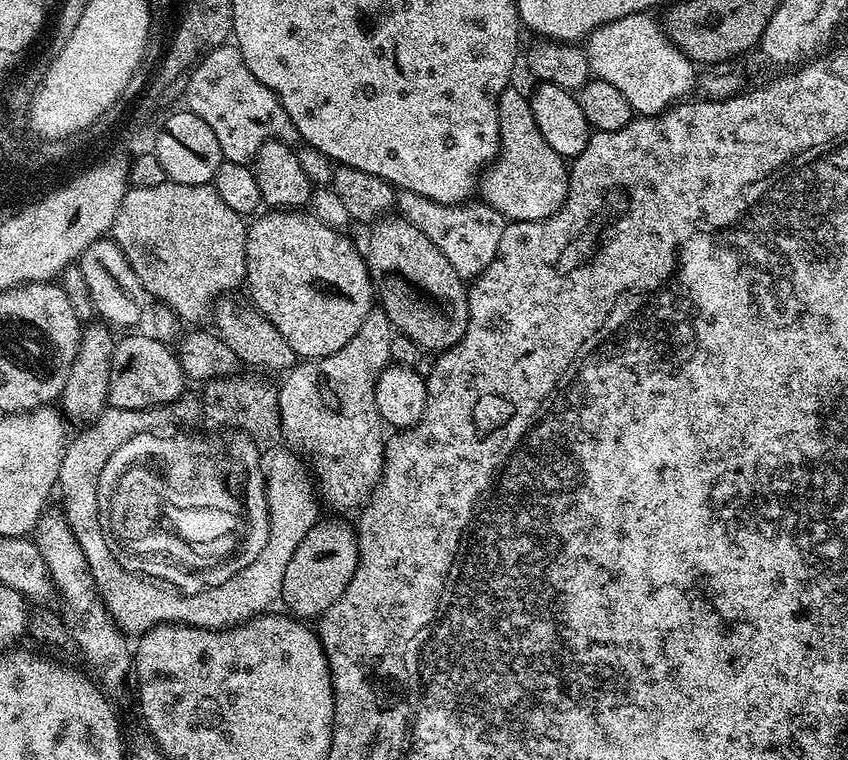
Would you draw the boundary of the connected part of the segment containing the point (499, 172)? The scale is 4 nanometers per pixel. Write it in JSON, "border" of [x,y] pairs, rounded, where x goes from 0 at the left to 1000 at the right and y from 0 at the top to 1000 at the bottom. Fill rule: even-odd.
{"border":[[[601,113],[587,134],[590,151],[590,203],[571,222],[564,238],[564,258],[570,267],[590,278],[599,292],[642,289],[665,268],[670,258],[671,217],[666,207],[649,197],[630,161],[626,130]]]}

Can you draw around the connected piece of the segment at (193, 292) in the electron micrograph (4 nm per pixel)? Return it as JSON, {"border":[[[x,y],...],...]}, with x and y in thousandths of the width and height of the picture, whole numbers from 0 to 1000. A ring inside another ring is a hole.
{"border":[[[195,239],[171,247],[152,246],[137,278],[130,301],[131,314],[151,341],[151,349],[163,361],[163,371],[175,383],[180,396],[193,400],[213,422],[236,421],[246,414],[261,387],[289,372],[290,355],[290,299],[289,286],[283,284],[245,242],[215,243]]]}

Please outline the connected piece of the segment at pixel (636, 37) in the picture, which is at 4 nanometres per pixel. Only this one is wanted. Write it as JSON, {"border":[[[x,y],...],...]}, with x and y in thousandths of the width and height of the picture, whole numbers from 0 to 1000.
{"border":[[[763,16],[743,18],[702,37],[691,54],[693,87],[704,105],[719,108],[743,134],[746,149],[776,153],[803,136],[821,108],[822,86],[783,43],[779,28]]]}

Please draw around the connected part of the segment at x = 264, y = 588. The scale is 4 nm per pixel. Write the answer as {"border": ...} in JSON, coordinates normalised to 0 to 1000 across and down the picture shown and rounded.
{"border":[[[131,534],[124,536],[114,553],[107,558],[96,562],[90,575],[79,580],[73,613],[71,614],[71,630],[68,633],[68,647],[75,651],[75,672],[73,680],[81,689],[86,699],[87,708],[92,711],[97,728],[101,732],[101,741],[106,755],[110,757],[111,768],[118,783],[119,792],[124,795],[125,803],[132,811],[133,818],[138,825],[152,838],[164,838],[166,832],[175,832],[183,821],[225,821],[228,826],[274,826],[278,821],[285,821],[289,816],[295,816],[300,811],[305,811],[322,799],[321,793],[330,789],[333,776],[333,759],[337,757],[337,743],[347,730],[347,724],[351,724],[351,713],[361,708],[361,703],[368,696],[369,689],[374,688],[373,663],[375,653],[370,646],[369,633],[366,630],[364,617],[360,607],[353,599],[343,593],[325,592],[320,596],[321,607],[314,612],[314,633],[316,650],[316,707],[309,716],[309,724],[304,728],[304,734],[295,739],[281,755],[264,758],[251,771],[243,771],[237,779],[224,779],[213,782],[206,776],[199,776],[193,771],[185,771],[178,762],[166,761],[157,755],[138,737],[137,730],[125,718],[123,697],[118,689],[116,676],[116,629],[120,624],[120,613],[130,608],[132,599],[143,589],[149,582],[169,575],[172,568],[185,567],[184,558],[175,553],[176,543],[170,539],[144,539]]]}

